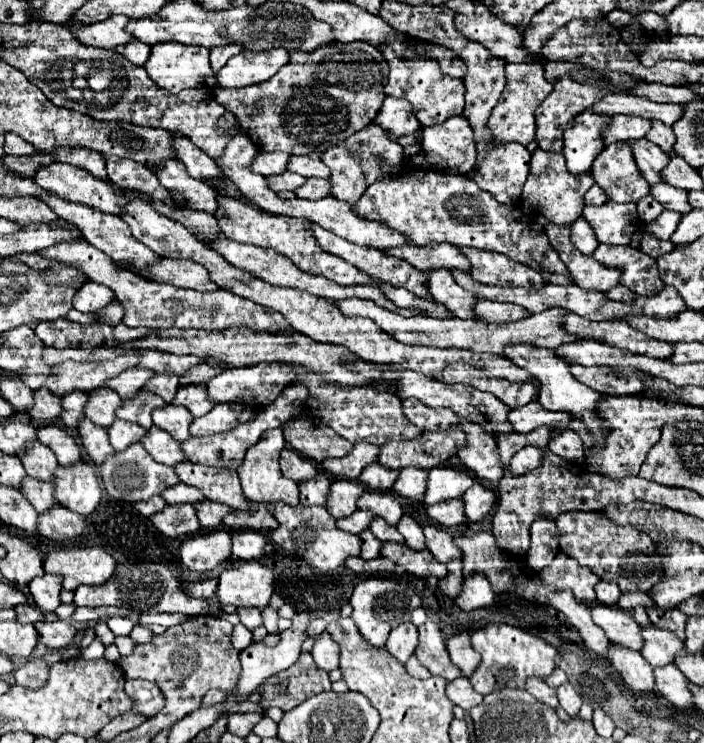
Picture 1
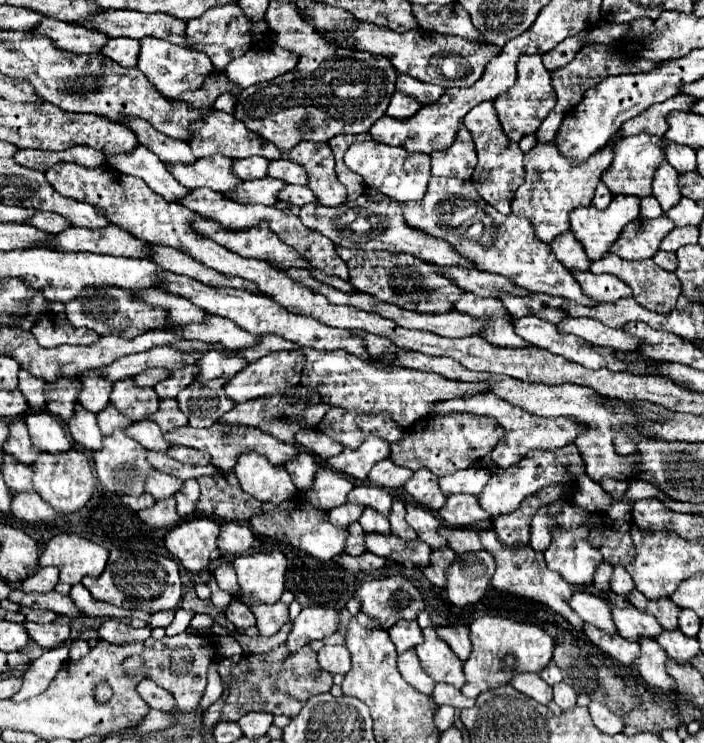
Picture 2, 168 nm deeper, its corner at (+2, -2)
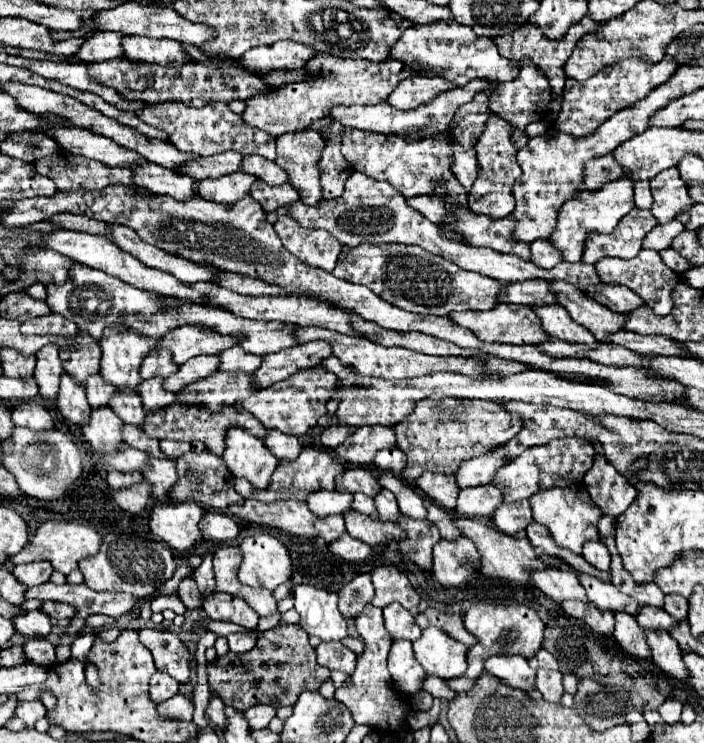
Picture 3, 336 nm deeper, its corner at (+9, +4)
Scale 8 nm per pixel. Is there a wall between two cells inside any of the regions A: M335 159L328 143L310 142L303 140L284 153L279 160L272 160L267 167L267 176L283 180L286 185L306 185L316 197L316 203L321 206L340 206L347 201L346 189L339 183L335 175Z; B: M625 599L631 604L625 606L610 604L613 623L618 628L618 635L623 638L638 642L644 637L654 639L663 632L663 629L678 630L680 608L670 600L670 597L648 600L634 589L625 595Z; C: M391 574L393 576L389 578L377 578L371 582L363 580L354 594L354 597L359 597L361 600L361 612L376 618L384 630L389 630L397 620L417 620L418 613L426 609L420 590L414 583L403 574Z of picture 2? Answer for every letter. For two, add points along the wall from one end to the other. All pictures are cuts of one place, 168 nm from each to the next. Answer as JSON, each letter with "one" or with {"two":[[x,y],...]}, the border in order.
{"A":{"two":[[283,156],[294,161],[303,169],[307,177],[306,185]]},"B":{"two":[[631,604],[633,603],[639,609],[649,613],[664,628]]},"C":"one"}

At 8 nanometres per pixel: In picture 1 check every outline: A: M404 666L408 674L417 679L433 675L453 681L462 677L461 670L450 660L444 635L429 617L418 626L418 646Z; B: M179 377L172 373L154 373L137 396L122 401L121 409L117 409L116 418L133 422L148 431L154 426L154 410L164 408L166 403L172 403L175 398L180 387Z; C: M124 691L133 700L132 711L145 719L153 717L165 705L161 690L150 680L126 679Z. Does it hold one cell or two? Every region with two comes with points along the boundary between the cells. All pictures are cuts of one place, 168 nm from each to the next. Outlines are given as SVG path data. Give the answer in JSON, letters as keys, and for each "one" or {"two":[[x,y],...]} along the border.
{"A":{"two":[[414,654],[416,659],[432,674]]},"B":{"two":[[142,391],[156,394],[165,403]]},"C":"one"}

